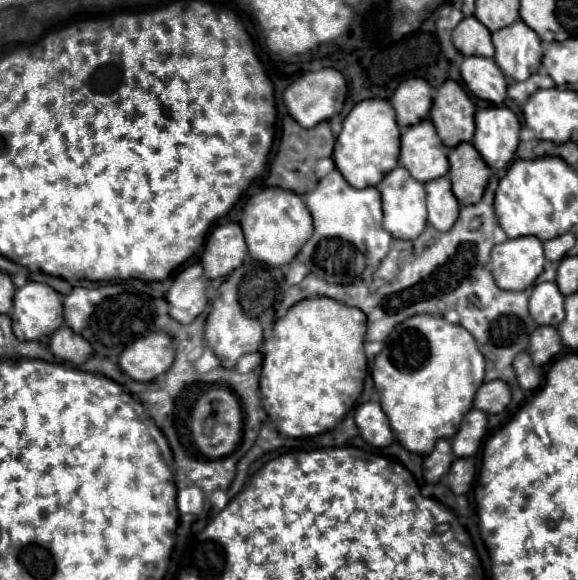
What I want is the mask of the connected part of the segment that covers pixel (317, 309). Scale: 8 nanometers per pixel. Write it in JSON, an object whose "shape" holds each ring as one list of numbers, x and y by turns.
{"shape":[[327,296,301,300,275,322,271,336,263,342,263,370,259,386,261,404,281,434,289,438,305,438,329,432,353,408,367,376,367,358,363,352,365,324,367,318,359,308,341,304]]}

